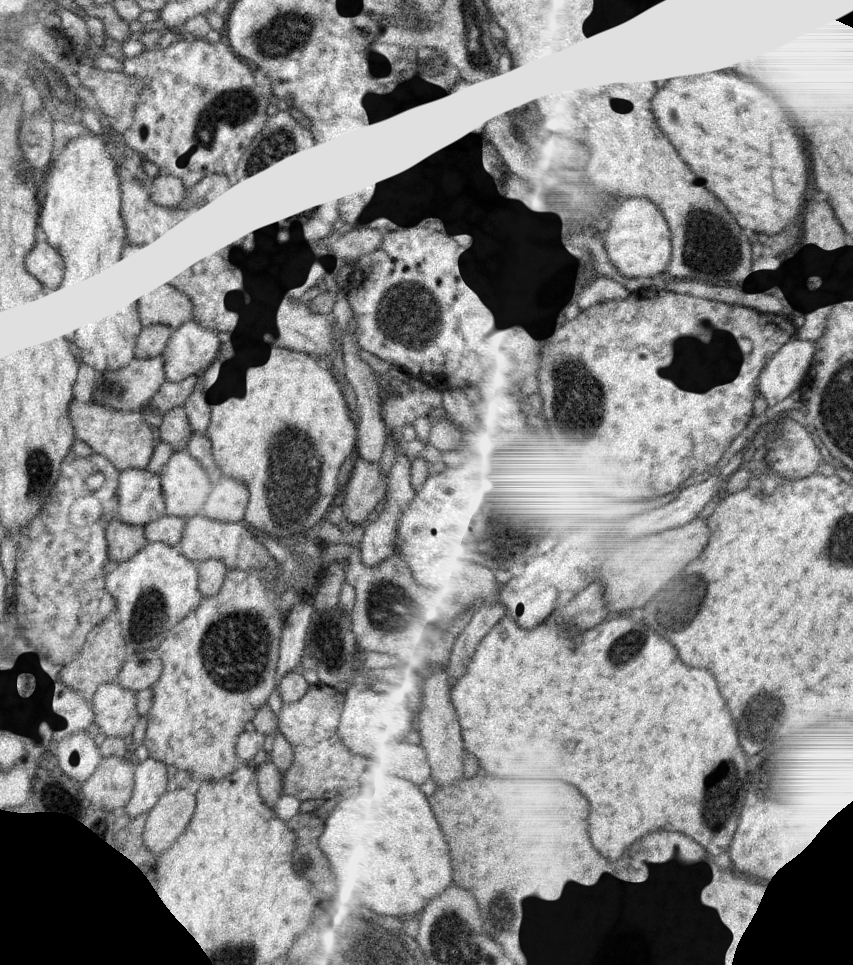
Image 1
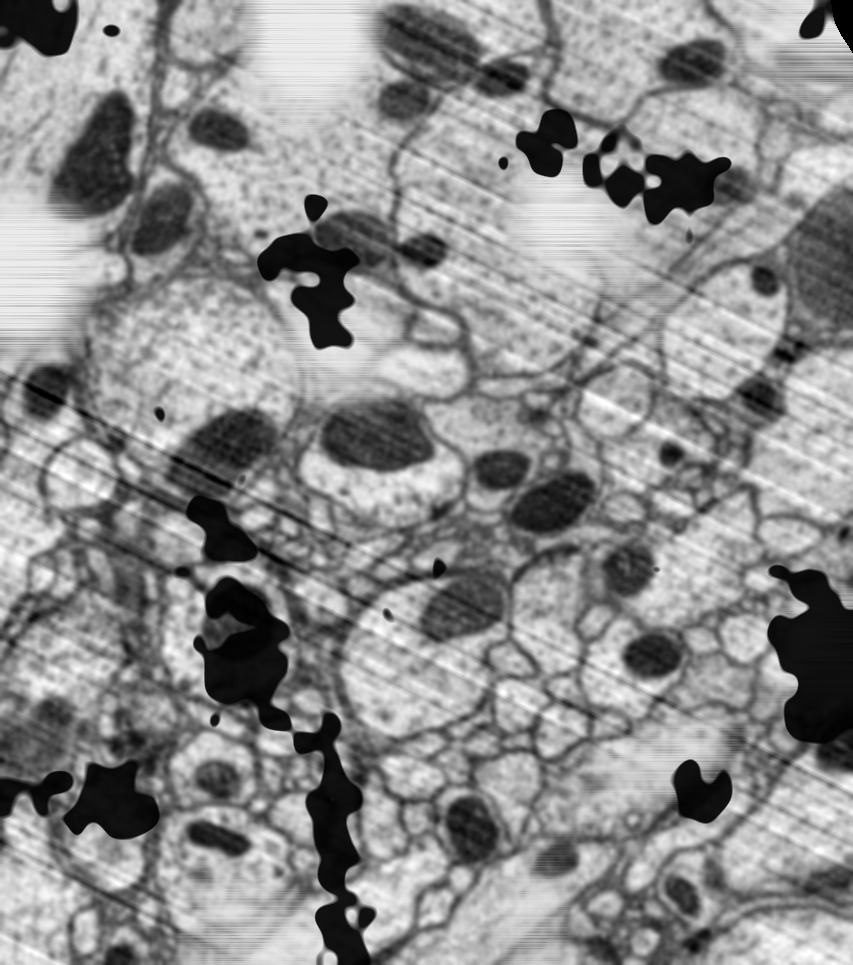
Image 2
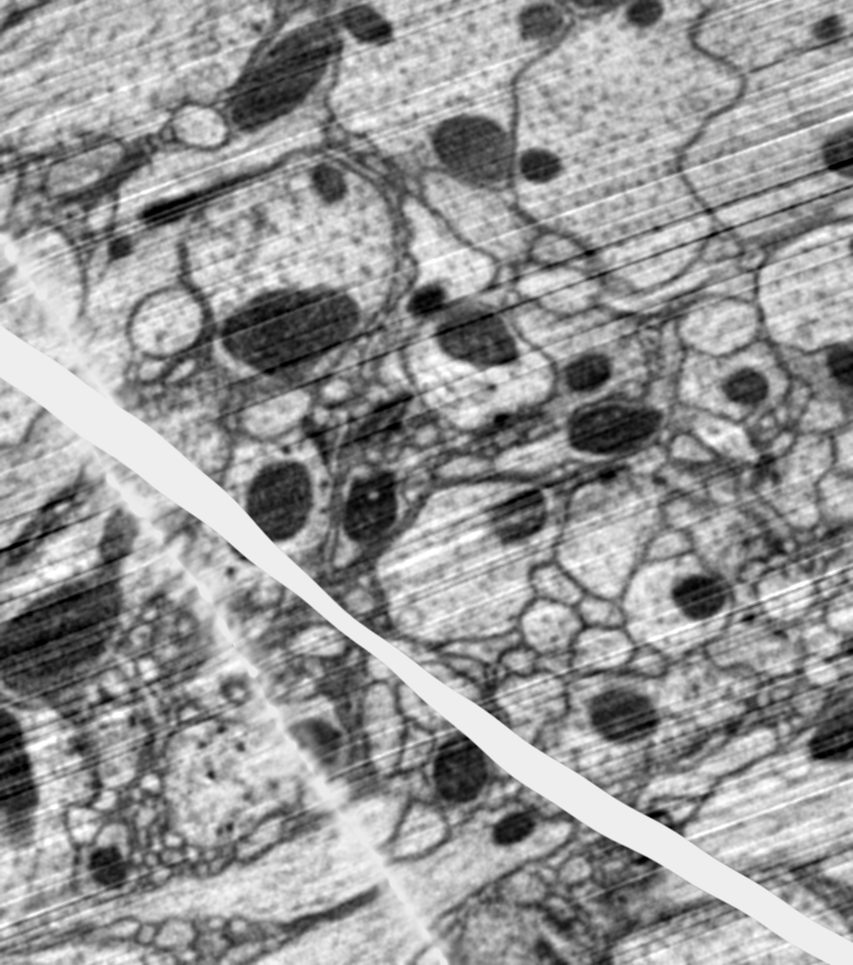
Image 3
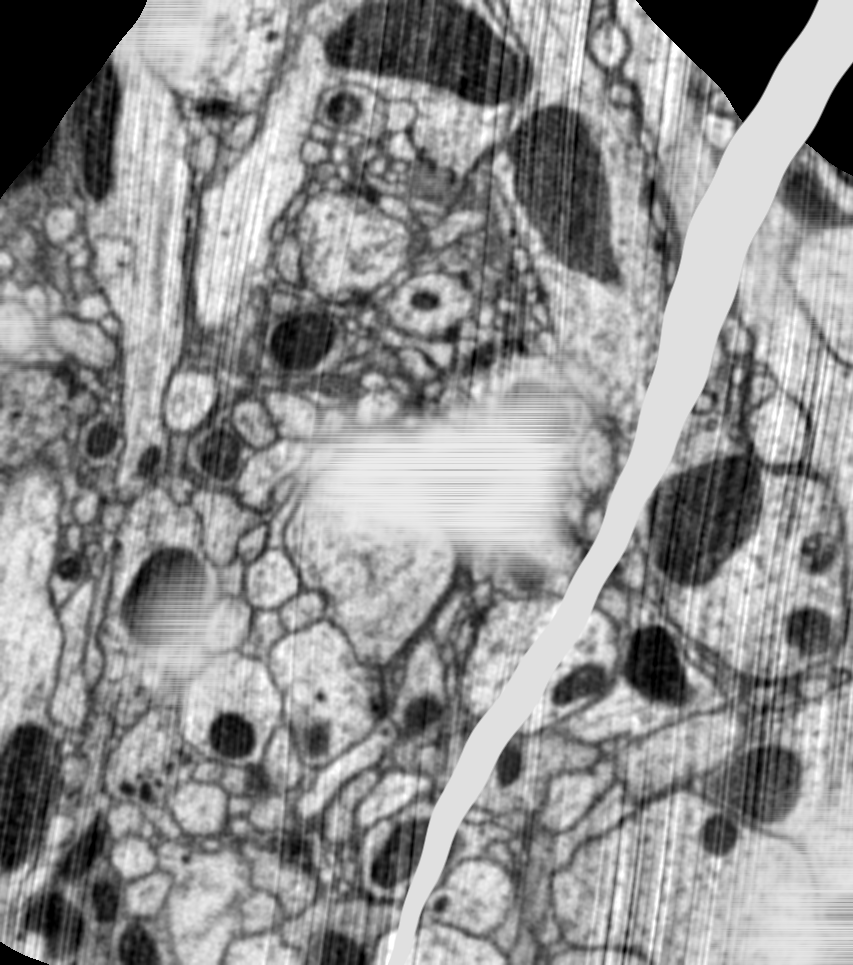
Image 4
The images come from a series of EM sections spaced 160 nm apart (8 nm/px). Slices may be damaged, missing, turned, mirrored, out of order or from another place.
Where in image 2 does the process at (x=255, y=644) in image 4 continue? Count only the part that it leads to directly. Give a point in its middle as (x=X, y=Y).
(x=566, y=689)

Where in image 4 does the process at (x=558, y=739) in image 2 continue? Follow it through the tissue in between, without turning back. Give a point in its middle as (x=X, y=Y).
(x=227, y=622)

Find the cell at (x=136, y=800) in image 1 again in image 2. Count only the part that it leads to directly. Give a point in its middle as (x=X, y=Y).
(x=764, y=578)

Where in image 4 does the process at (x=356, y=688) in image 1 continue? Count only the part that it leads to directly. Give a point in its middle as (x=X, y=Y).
(x=478, y=894)

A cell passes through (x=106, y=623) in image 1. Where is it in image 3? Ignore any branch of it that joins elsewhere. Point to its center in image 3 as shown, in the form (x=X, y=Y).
(x=751, y=641)

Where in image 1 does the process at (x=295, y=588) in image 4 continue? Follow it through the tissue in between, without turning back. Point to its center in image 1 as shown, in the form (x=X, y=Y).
(x=186, y=488)

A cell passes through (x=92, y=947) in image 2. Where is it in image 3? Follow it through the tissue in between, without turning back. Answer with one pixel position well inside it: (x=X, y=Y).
(x=84, y=822)

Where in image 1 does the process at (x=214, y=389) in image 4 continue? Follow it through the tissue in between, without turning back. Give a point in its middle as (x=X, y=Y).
(x=44, y=263)

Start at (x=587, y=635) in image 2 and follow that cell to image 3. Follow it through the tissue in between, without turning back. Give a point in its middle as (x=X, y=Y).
(x=670, y=544)

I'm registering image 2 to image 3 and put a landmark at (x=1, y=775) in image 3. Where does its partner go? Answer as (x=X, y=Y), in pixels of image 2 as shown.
(x=7, y=890)

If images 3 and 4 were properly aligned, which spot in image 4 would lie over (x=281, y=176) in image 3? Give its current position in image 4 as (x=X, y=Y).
(x=845, y=597)

